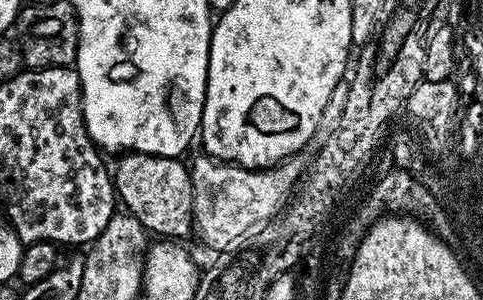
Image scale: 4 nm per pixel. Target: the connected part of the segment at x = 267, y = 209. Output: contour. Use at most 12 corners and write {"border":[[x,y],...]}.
{"border":[[199,155],[193,228],[233,248],[283,208],[303,156],[252,170]]}

